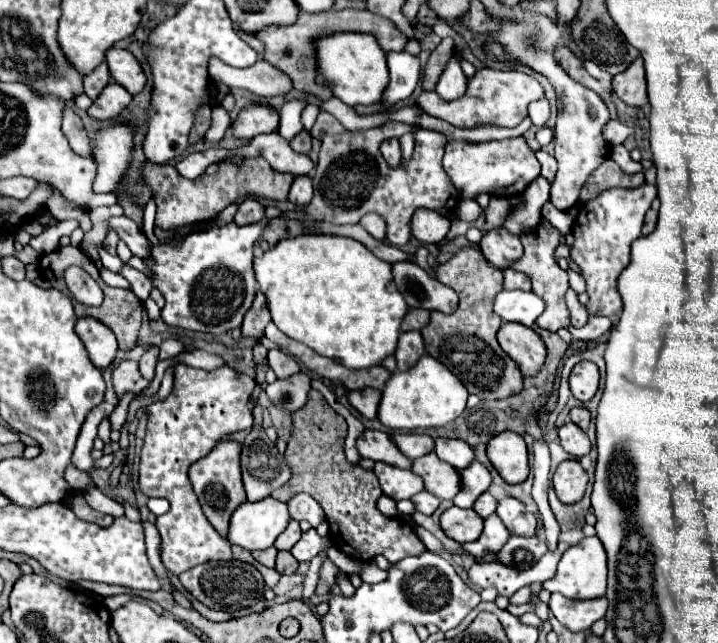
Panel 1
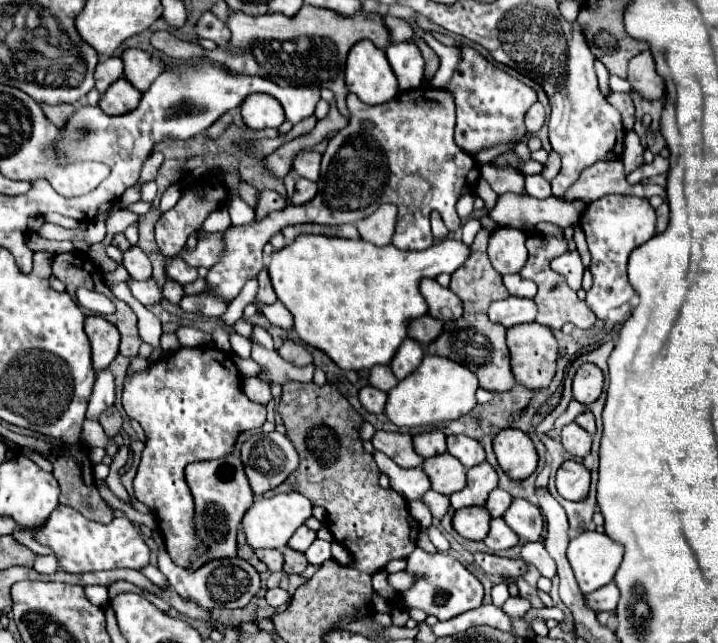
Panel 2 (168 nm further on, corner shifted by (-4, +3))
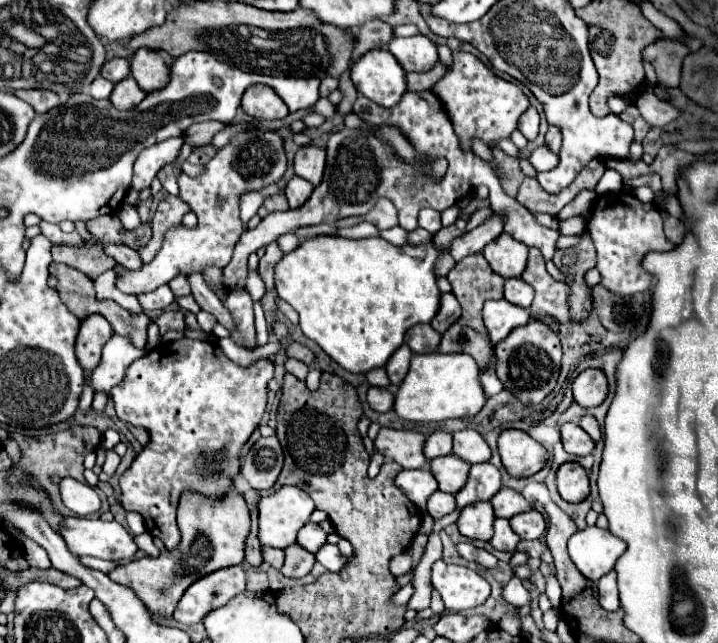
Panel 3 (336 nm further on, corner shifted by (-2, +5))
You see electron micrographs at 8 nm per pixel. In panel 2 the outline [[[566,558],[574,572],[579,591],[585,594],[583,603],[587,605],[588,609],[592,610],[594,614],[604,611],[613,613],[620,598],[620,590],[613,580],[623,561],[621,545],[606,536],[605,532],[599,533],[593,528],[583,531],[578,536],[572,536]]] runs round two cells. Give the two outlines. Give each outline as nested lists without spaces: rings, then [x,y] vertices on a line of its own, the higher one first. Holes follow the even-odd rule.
[[[593,528],[572,536],[566,558],[579,591],[587,594],[613,582],[623,561],[623,548],[605,532],[599,533]]]
[[[611,582],[605,585],[605,587],[600,587],[597,591],[585,594],[583,603],[594,614],[604,611],[613,613],[618,605],[619,598],[620,590],[616,586],[616,583]]]

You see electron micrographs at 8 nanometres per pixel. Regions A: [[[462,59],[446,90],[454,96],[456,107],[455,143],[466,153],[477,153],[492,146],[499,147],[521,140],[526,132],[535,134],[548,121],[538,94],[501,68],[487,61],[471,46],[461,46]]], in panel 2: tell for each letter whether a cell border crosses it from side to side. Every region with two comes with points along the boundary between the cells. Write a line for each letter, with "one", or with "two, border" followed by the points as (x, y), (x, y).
A: two, border (537, 102), (534, 102), (524, 115), (524, 126), (527, 131)

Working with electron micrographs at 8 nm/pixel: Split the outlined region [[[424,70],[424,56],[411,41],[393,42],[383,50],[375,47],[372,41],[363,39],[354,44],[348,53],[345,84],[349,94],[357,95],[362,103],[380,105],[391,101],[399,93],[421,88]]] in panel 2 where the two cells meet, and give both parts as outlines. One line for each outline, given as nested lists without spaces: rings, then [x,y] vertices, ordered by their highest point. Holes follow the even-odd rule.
[[[367,39],[358,41],[348,53],[345,84],[349,94],[357,95],[368,105],[387,103],[399,94],[399,81],[392,72],[385,50],[378,49]]]
[[[411,41],[393,42],[386,47],[385,55],[399,81],[399,93],[421,88],[425,60],[417,45]]]

